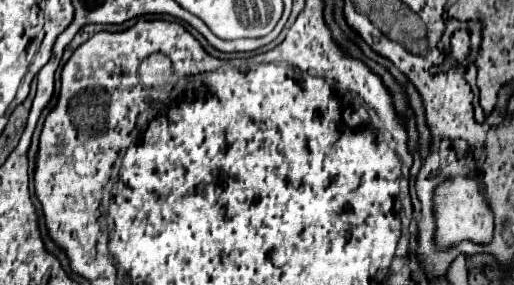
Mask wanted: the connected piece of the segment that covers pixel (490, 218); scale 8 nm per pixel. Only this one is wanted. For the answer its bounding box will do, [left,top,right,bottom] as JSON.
[432,175,494,249]

